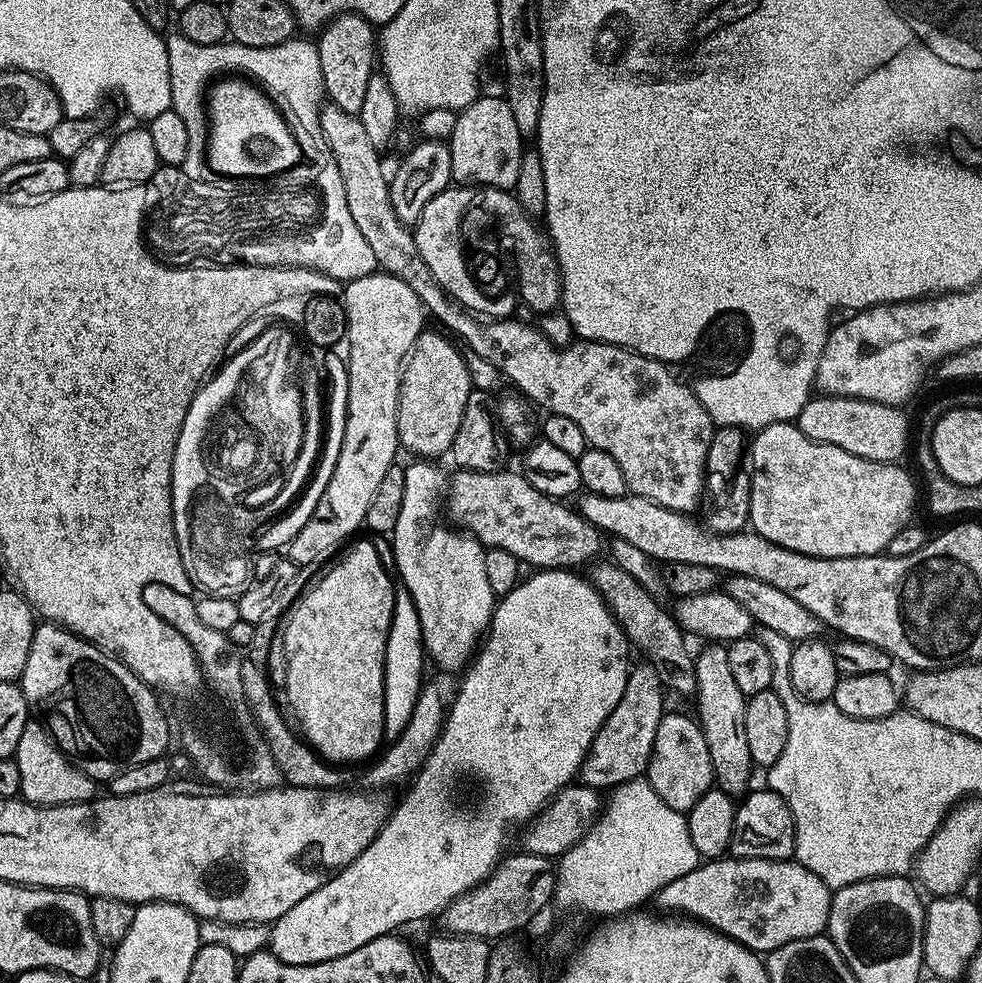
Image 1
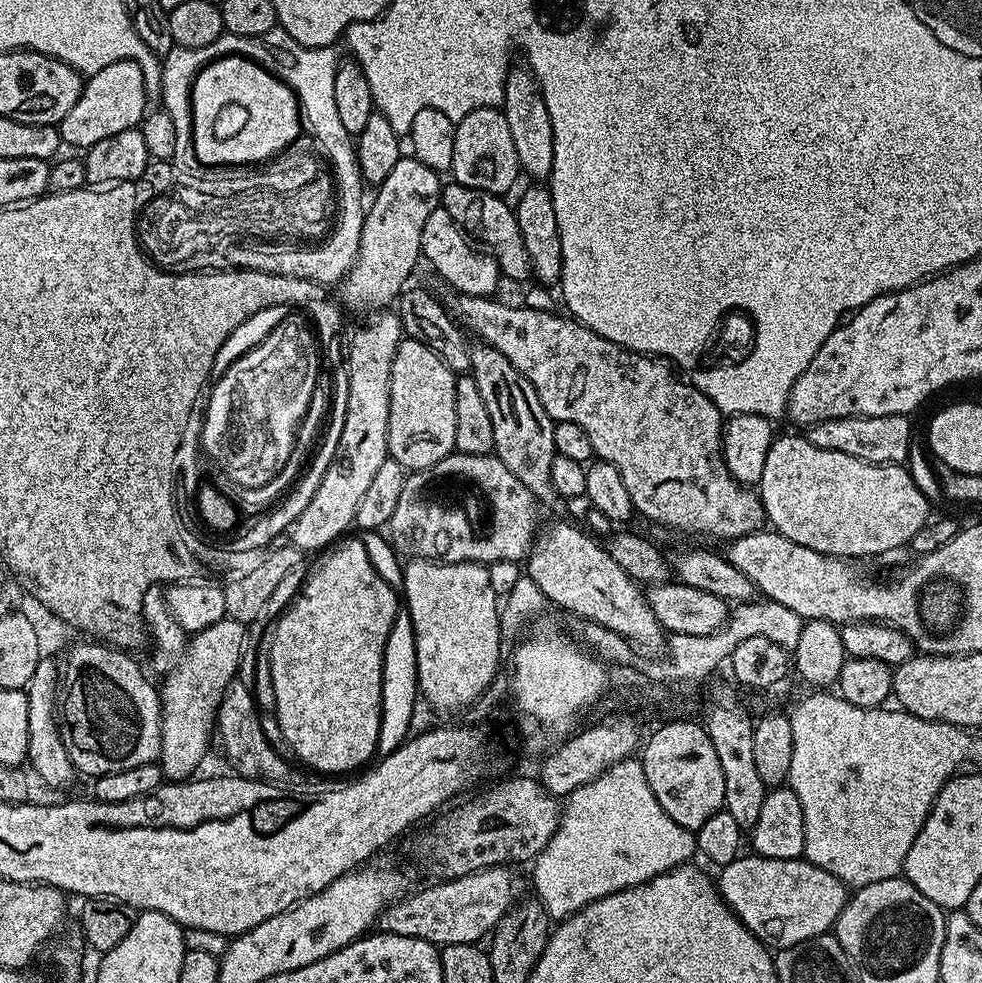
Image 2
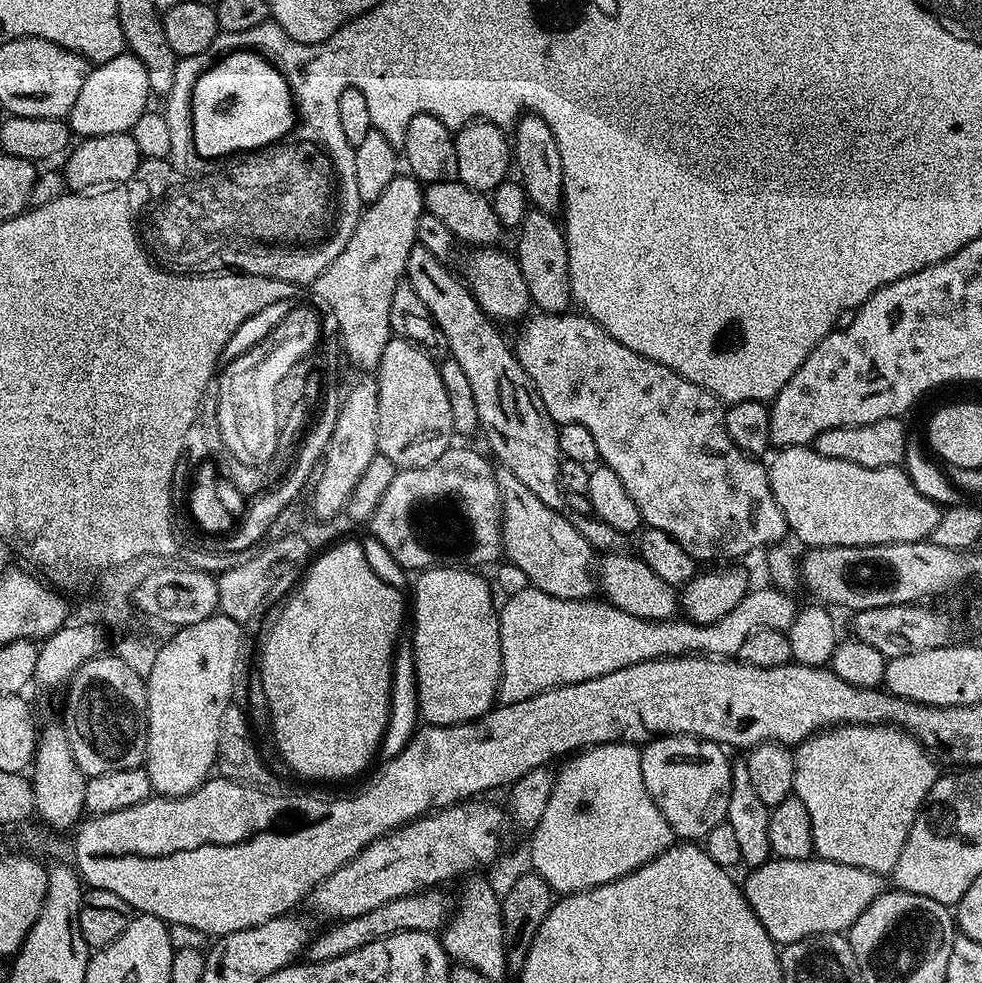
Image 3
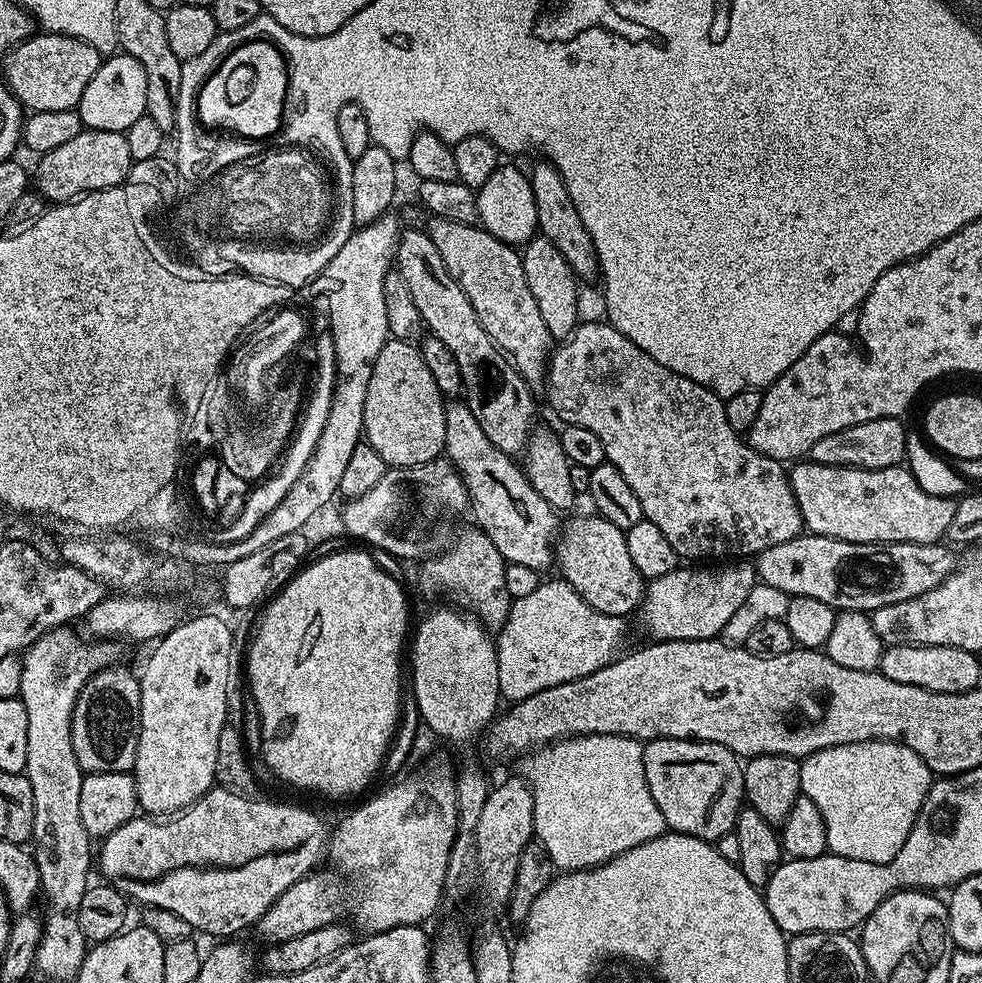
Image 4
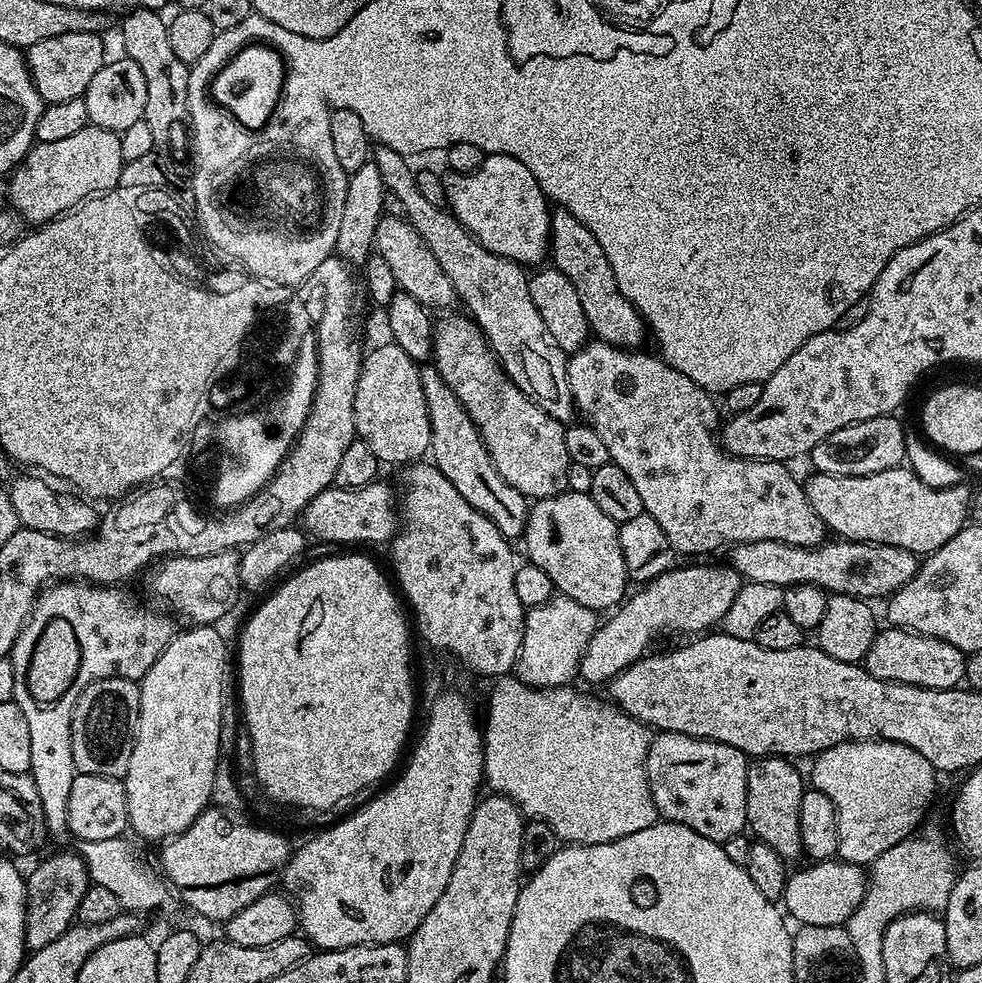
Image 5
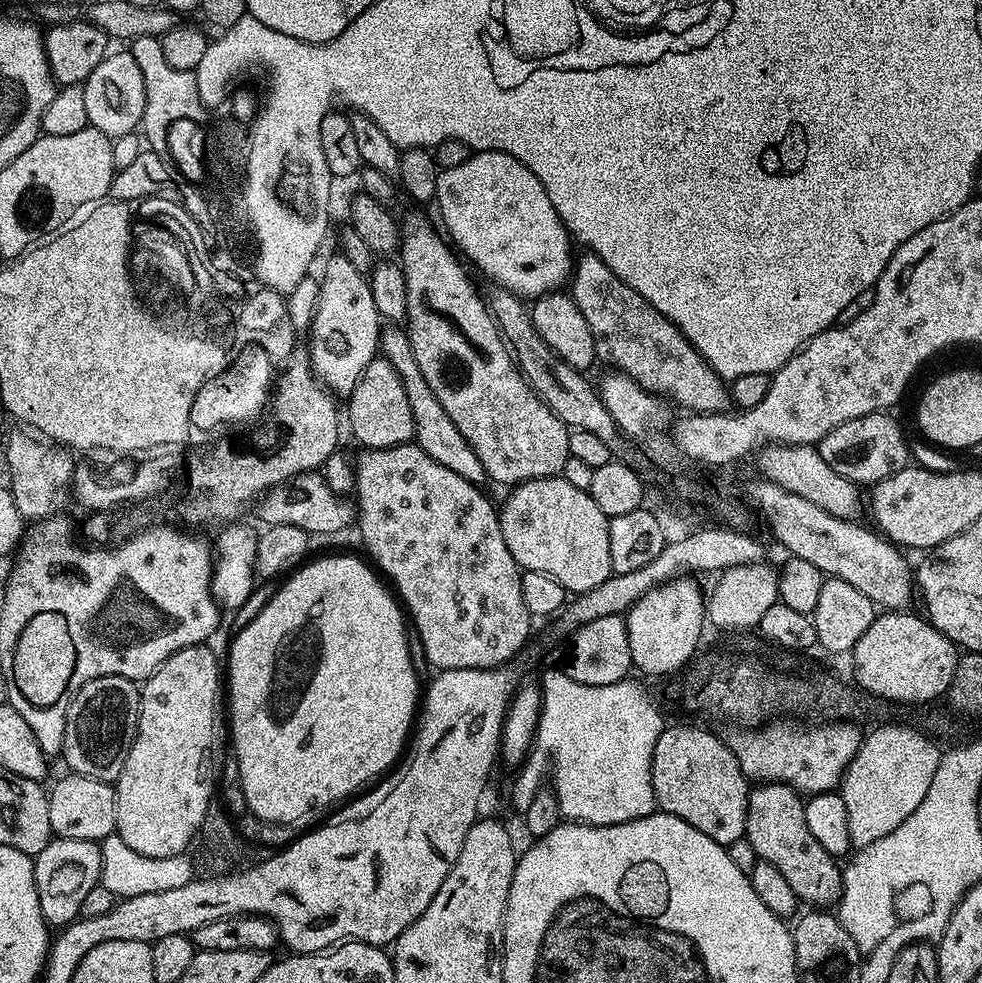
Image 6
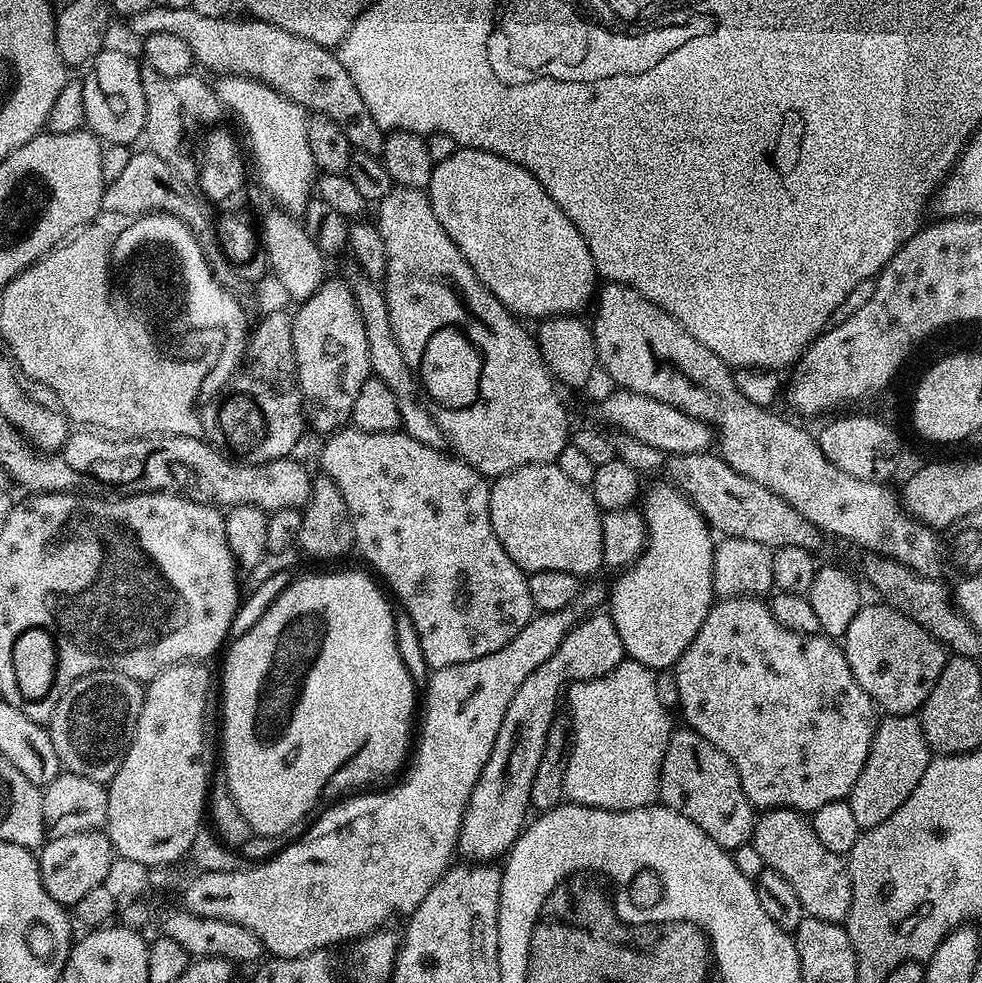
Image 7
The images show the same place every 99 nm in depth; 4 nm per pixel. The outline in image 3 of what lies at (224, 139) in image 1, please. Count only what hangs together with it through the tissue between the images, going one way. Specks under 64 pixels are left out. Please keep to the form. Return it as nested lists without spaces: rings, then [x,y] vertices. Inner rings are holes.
[[[236,44],[235,47],[224,48],[218,56],[209,57],[209,62],[193,77],[189,93],[188,107],[189,151],[197,160],[226,159],[234,152],[242,152],[253,148],[262,148],[266,144],[285,136],[287,132],[296,129],[295,100],[289,90],[287,73],[283,62],[274,60],[264,47],[251,47],[248,44]],[[235,96],[276,96],[272,100],[273,116],[252,116],[249,120],[235,120],[232,117],[232,107],[235,106]]]

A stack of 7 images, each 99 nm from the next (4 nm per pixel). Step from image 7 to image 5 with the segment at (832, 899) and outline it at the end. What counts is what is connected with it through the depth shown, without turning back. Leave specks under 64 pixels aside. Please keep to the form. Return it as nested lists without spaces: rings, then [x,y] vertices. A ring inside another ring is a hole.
[[[761,756],[748,765],[746,778],[746,828],[759,843],[770,846],[785,862],[804,856],[802,830],[798,826],[798,809],[802,806],[802,794],[806,780],[800,777],[791,759],[782,756]]]

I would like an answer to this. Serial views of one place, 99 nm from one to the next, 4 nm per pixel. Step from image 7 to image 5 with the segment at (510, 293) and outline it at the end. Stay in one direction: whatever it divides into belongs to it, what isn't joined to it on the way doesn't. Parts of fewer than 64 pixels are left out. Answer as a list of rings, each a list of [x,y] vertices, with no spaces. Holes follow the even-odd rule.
[[[497,150],[485,155],[482,166],[478,166],[478,170],[461,172],[451,178],[453,179],[452,184],[450,180],[450,187],[446,192],[447,207],[452,215],[458,218],[458,222],[462,222],[462,226],[466,226],[466,230],[478,243],[486,246],[486,250],[521,266],[529,266],[528,264],[540,266],[545,263],[550,252],[552,234],[550,201],[538,186],[534,174],[530,174],[530,170],[526,170],[526,166],[522,166],[522,162],[518,162],[518,158],[510,158],[505,152]]]

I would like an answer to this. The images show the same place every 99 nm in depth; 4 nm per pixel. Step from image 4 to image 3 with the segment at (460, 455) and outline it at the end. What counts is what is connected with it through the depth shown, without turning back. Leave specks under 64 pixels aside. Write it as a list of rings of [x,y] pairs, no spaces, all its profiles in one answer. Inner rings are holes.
[[[502,466],[495,473],[496,484],[499,486],[501,495],[501,549],[505,559],[525,571],[531,587],[538,588],[542,592],[560,599],[589,599],[596,590],[593,578],[596,554],[589,542],[572,526],[565,513],[539,501],[510,471]]]

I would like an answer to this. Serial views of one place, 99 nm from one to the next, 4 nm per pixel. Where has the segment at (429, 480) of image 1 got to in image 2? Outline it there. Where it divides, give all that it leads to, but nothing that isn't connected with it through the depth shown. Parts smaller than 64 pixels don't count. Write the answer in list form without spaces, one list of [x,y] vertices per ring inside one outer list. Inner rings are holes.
[[[409,559],[408,564],[404,568],[404,592],[402,588],[402,596],[408,599],[408,605],[406,605],[406,611],[408,612],[410,618],[413,620],[413,630],[414,638],[416,639],[417,646],[417,682],[419,684],[419,695],[425,700],[428,699],[434,707],[437,708],[440,712],[456,712],[459,713],[461,710],[467,710],[480,699],[480,696],[483,695],[489,687],[492,686],[494,679],[498,676],[498,673],[501,671],[500,668],[500,644],[502,645],[502,637],[500,634],[500,611],[501,605],[498,603],[498,597],[494,594],[494,589],[490,586],[490,574],[488,573],[487,567],[482,564],[437,564],[435,560],[413,560]]]

